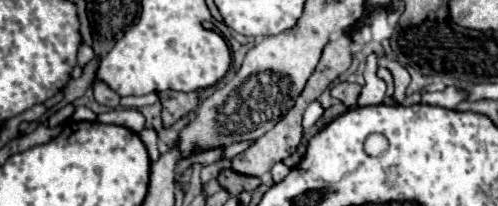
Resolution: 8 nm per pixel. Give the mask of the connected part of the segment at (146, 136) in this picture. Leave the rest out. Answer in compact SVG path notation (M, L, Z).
M144 128L142 132L138 132L138 136L142 138L142 142L146 144L148 148L148 154L150 154L150 160L156 162L160 158L160 150L158 150L158 134L154 128Z

